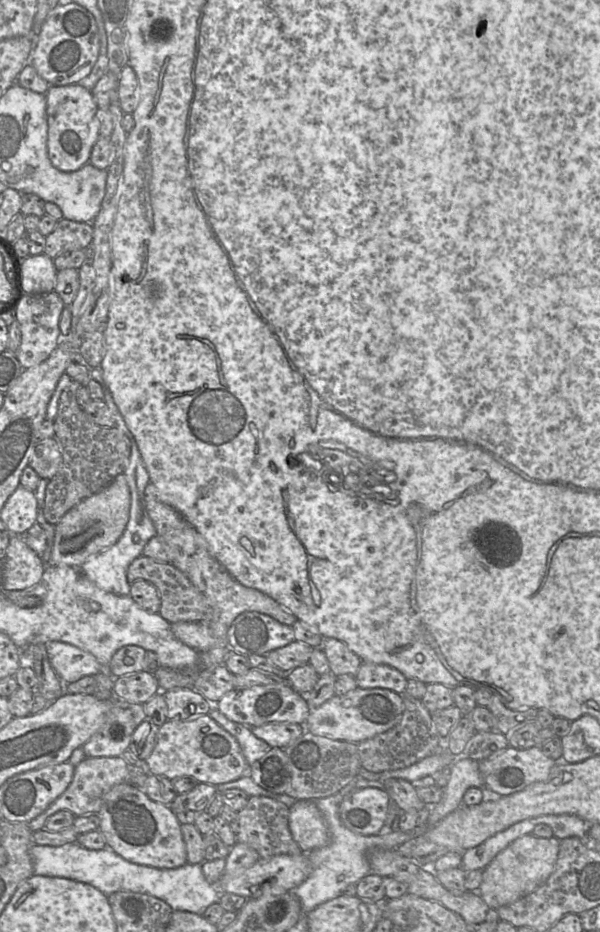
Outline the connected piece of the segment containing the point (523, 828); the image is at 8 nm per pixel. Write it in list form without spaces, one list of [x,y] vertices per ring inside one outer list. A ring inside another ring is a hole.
[[[525,819],[494,834],[481,844],[466,850],[462,857],[461,867],[466,872],[483,870],[510,843],[521,836],[531,834],[536,825],[538,825],[538,819]]]

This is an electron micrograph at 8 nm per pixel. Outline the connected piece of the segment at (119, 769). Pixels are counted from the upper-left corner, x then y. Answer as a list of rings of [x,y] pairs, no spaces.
[[[123,756],[86,757],[75,766],[73,779],[68,788],[48,808],[28,822],[32,832],[42,830],[46,820],[60,810],[69,810],[75,816],[98,814],[104,795],[115,785],[130,784],[143,788],[148,771],[145,767],[136,766]]]

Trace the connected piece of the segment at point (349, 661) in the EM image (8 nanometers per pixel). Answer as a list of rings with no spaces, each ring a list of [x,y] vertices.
[[[324,638],[321,647],[314,647],[314,648],[321,648],[325,653],[329,665],[330,671],[335,675],[351,675],[355,676],[361,666],[362,659],[349,648],[349,646],[344,643],[343,641],[336,639],[336,638]]]

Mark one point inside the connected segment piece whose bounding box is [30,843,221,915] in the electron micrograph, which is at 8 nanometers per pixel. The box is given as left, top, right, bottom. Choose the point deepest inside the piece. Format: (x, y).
(185, 888)

